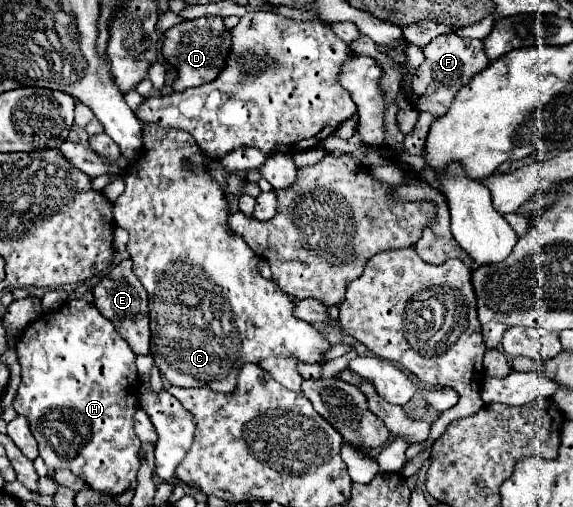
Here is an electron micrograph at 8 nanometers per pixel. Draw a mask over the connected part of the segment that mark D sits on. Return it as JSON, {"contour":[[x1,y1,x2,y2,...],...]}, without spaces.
{"contour":[[204,16,196,20,182,20,172,26,162,36,162,56,166,64,176,72,174,92,184,92,188,88,196,88,202,84,210,84,224,70,228,54,232,48,232,34,226,28,222,16]]}

